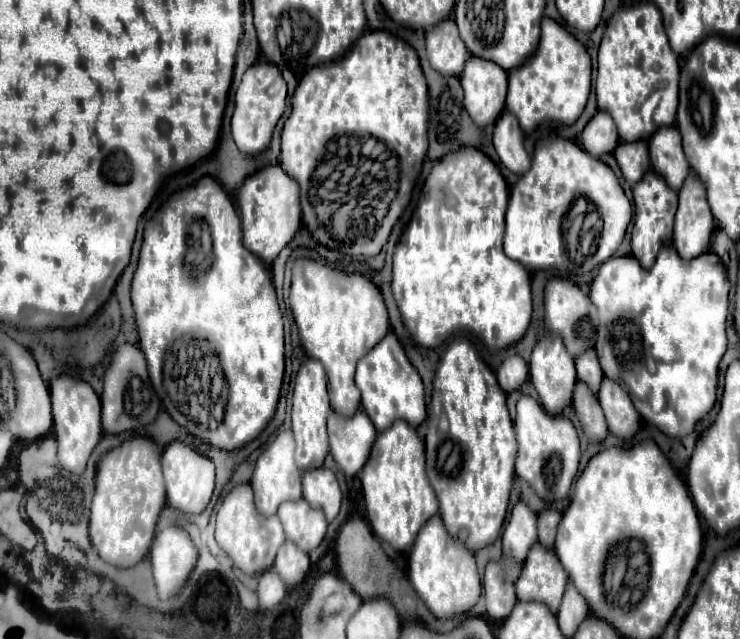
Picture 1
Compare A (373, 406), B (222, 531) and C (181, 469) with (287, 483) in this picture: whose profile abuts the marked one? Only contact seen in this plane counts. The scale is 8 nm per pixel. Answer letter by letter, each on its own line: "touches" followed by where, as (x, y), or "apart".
A: apart
B: touches (255, 505)
C: apart

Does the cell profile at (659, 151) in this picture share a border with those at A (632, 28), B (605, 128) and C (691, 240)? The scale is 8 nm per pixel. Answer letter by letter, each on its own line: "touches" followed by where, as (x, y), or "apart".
A: touches (659, 129)
B: apart
C: touches (684, 181)

